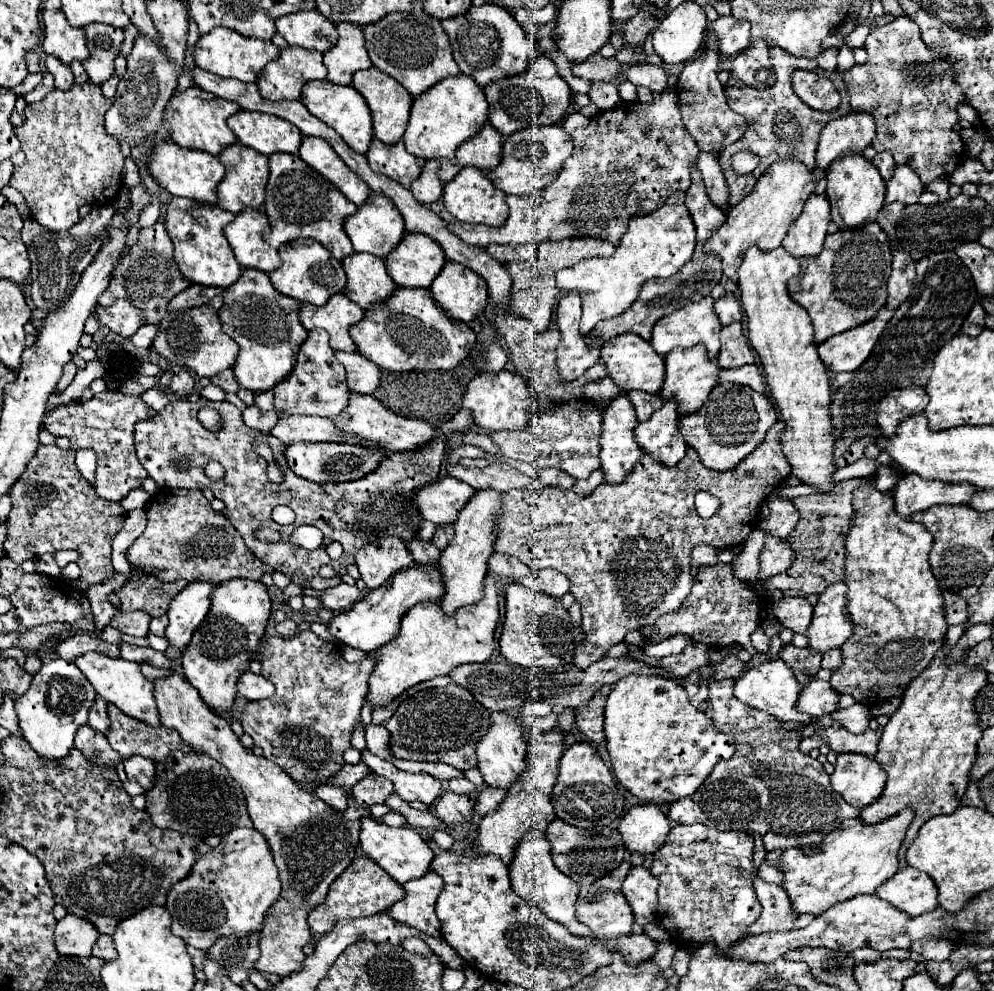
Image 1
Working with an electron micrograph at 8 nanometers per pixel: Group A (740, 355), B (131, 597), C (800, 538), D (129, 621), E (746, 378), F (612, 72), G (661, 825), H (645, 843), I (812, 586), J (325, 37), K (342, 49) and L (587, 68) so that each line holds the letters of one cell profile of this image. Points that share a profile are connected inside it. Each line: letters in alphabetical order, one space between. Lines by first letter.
A
B
C I
D
E
F L
G H
J
K

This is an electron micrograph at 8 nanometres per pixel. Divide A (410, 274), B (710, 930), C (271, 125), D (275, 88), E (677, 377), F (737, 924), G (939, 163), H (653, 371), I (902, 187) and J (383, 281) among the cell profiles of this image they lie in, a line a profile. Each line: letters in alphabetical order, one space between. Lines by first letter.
A
B F
C
D
E
G
H
I
J

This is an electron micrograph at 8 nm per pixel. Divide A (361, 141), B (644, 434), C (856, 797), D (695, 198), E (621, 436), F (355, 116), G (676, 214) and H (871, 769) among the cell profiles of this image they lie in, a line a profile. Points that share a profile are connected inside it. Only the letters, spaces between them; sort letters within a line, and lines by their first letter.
A F
B
C H
D
E
G

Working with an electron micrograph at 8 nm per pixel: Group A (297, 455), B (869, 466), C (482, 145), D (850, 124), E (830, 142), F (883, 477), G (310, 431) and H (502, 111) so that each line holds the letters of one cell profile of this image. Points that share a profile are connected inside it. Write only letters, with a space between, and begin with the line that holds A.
A
B
C
D E
F
G
H

